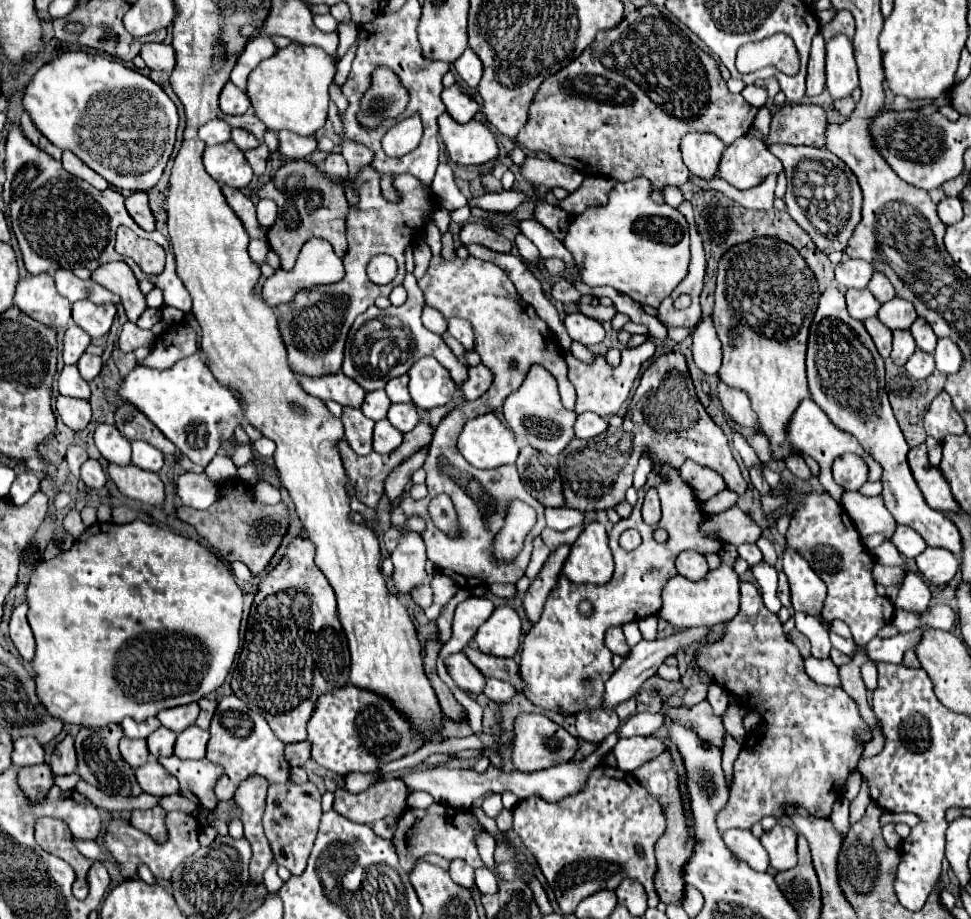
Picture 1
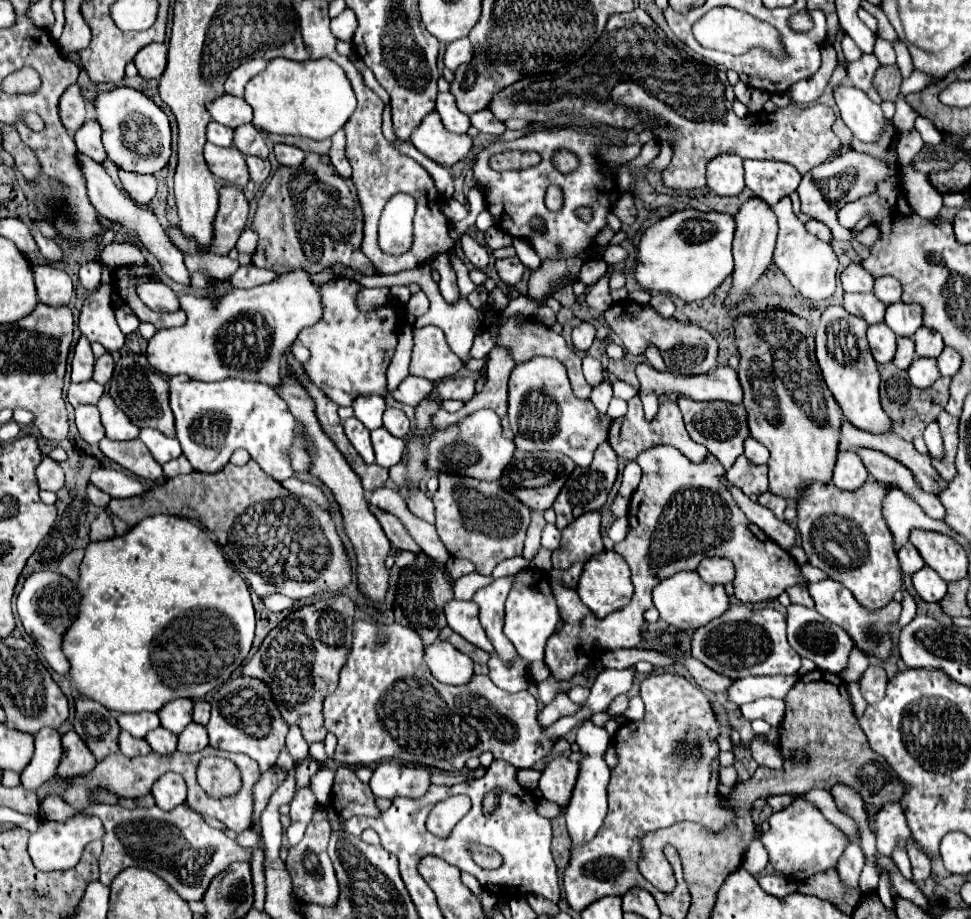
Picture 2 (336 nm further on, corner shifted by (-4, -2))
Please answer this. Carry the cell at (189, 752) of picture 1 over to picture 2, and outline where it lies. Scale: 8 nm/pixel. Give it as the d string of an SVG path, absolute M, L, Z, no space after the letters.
M192 722L186 726L186 730L178 736L178 750L192 754L192 752L200 752L208 746L208 732L204 726Z

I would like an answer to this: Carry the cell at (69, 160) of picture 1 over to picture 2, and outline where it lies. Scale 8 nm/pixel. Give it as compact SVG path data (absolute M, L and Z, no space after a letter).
M94 120L84 122L84 126L74 134L74 142L76 142L78 152L92 158L94 162L102 164L106 160L106 152L100 142L100 126Z

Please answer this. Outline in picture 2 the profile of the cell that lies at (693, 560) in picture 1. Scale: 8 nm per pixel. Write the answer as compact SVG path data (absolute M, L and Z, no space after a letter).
M706 556L700 562L700 566L696 568L696 572L708 584L726 584L726 582L732 582L732 578L734 578L732 562L728 558L720 558L720 556Z

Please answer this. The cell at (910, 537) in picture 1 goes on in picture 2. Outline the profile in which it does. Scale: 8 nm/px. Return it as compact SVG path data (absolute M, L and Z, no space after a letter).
M904 544L898 550L898 560L900 560L900 568L904 574L914 574L924 566L924 560L920 556L920 552L914 548L914 544Z

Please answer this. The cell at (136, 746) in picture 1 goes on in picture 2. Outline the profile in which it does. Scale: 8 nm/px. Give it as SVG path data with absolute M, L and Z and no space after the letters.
M122 732L122 734L120 734L120 752L122 752L124 756L134 758L134 756L150 754L150 752L152 752L152 748L148 746L148 742L146 742L146 740L140 740L140 738L130 736L128 732Z

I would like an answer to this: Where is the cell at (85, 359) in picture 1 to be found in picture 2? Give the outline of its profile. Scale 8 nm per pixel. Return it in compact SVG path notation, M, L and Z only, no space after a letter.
M106 352L104 356L100 356L94 364L94 380L98 384L106 384L112 378L112 370L114 370L114 360L110 356L110 352Z

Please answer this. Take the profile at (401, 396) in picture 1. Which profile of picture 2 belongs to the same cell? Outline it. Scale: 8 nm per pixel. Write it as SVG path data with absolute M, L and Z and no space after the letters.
M406 376L392 394L400 402L416 406L424 396L428 396L432 392L432 388L434 388L434 384L430 380L416 378L416 376Z

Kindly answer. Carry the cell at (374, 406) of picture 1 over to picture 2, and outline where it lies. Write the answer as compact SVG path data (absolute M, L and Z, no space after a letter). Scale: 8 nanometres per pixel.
M360 396L358 400L354 400L352 408L354 408L354 416L360 418L360 422L368 430L382 426L382 414L386 410L382 396Z

